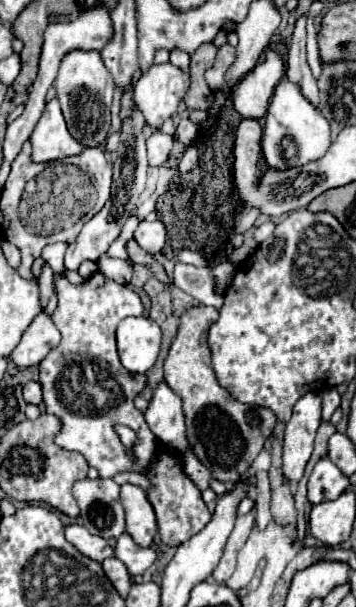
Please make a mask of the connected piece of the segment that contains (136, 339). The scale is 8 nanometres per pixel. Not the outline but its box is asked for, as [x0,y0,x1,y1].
[117,317,161,373]

